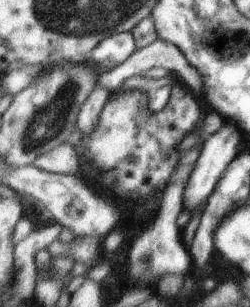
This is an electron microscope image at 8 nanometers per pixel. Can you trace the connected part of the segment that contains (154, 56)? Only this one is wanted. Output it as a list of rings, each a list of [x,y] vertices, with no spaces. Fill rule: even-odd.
[[[160,39],[145,48],[138,48],[128,61],[112,68],[99,81],[112,93],[118,90],[120,85],[124,85],[126,79],[140,75],[142,71],[146,71],[150,67],[165,68],[174,76],[179,77],[186,86],[192,87],[192,90],[202,91],[202,87],[204,87],[202,75],[198,75],[198,70],[190,65],[180,48]]]

